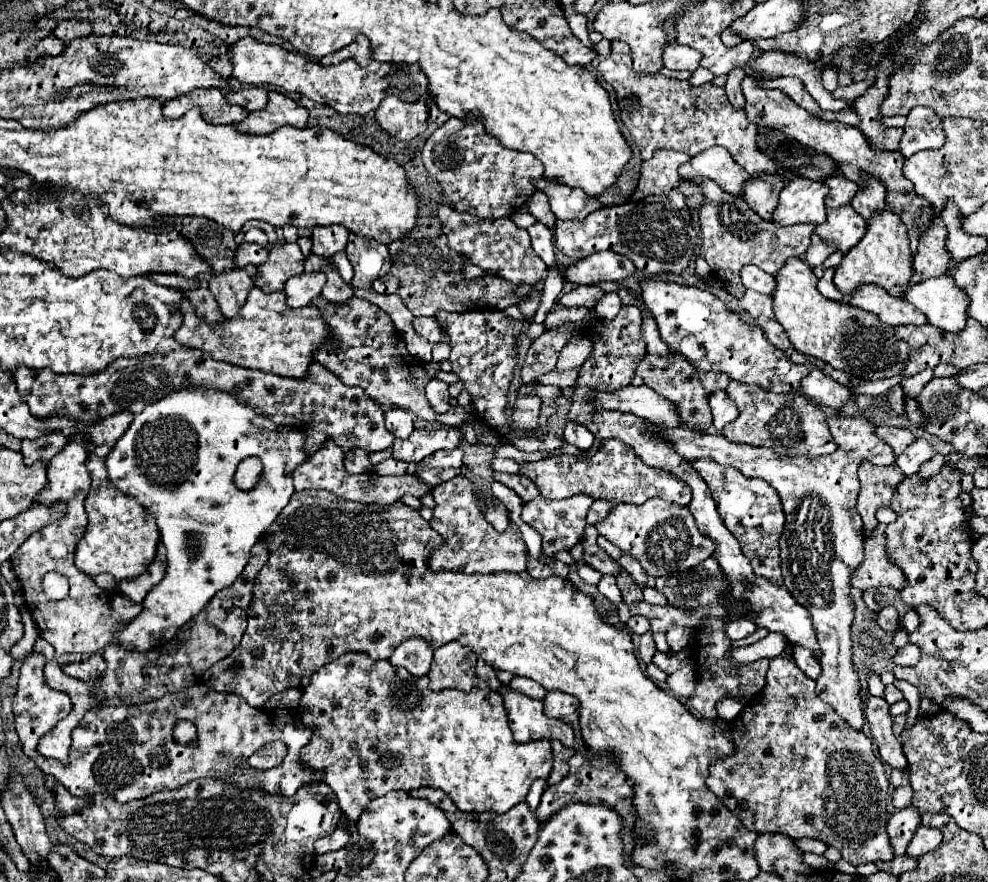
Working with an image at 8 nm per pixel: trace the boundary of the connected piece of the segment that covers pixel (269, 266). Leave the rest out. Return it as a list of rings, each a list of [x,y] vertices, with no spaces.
[[[298,243],[274,245],[270,249],[266,263],[258,267],[258,273],[260,275],[258,275],[256,287],[260,287],[264,293],[284,289],[284,283],[290,277],[304,273],[304,255]]]

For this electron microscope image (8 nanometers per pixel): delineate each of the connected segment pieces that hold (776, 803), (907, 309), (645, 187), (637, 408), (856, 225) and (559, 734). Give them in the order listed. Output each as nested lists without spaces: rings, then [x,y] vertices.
[[[772,659],[766,673],[766,687],[744,705],[742,713],[730,725],[736,753],[716,759],[718,763],[710,767],[706,781],[708,789],[750,831],[784,833],[790,839],[818,839],[828,847],[836,847],[842,859],[852,865],[890,861],[894,859],[894,851],[886,833],[888,779],[882,761],[874,755],[870,739],[862,731],[846,727],[846,721],[828,703],[818,699],[814,687],[816,683],[796,667],[794,659]]]
[[[864,285],[850,299],[850,305],[870,311],[888,325],[926,325],[926,317],[914,305],[906,303],[900,297],[888,295],[882,287]]]
[[[658,149],[652,159],[642,163],[642,173],[640,173],[640,183],[632,199],[644,199],[646,195],[664,195],[670,193],[676,183],[680,181],[678,177],[678,167],[686,163],[690,157],[686,153],[678,151],[666,151]]]
[[[624,387],[616,393],[598,393],[594,399],[596,407],[616,409],[622,413],[632,413],[638,417],[648,419],[650,423],[658,423],[664,427],[682,427],[682,421],[678,419],[678,409],[674,403],[652,391],[650,387]]]
[[[848,205],[840,209],[828,209],[828,219],[816,227],[816,233],[822,241],[846,253],[866,233],[866,221]]]
[[[502,687],[504,705],[510,713],[510,719],[516,721],[514,739],[518,743],[538,741],[538,739],[558,739],[564,745],[574,745],[574,731],[568,723],[562,719],[550,719],[542,711],[542,701],[532,699],[528,695],[522,695],[520,691],[514,691],[510,687]]]

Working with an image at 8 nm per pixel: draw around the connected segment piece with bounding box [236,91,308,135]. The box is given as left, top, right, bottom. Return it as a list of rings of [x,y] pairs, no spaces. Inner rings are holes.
[[[270,91],[268,105],[260,111],[248,113],[248,117],[242,123],[236,123],[236,129],[254,135],[268,135],[284,125],[304,129],[306,123],[308,123],[308,111],[304,107],[300,107],[282,93]]]

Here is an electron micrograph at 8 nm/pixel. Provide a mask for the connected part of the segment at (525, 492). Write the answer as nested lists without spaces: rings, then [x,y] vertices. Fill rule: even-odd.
[[[494,473],[494,481],[502,481],[506,487],[510,487],[512,491],[516,491],[516,495],[522,501],[532,501],[534,497],[538,497],[538,487],[534,487],[534,483],[524,477],[524,475],[510,475],[510,473]]]

